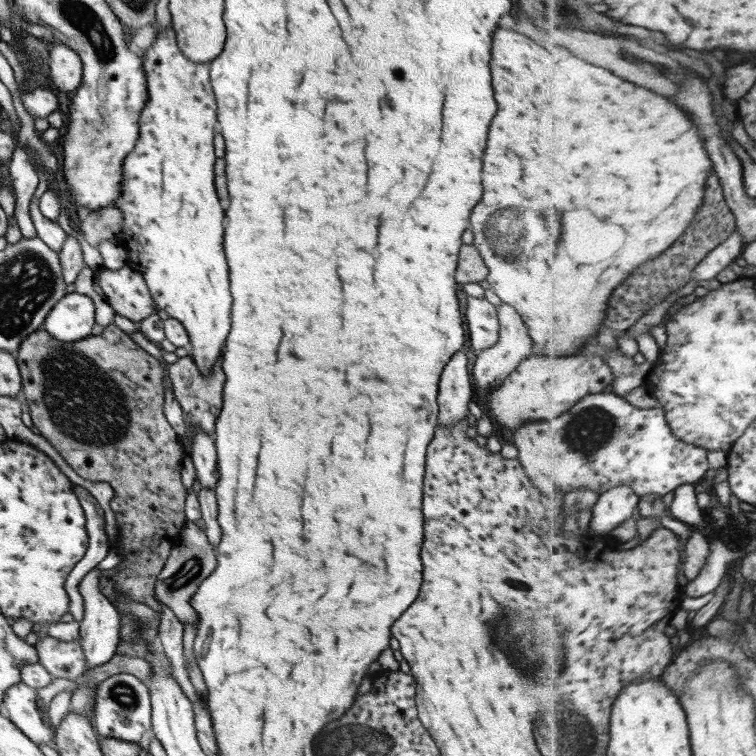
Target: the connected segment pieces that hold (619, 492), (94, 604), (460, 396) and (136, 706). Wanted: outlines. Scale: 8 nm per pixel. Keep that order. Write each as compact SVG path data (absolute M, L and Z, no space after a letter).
M619 486L609 490L598 498L586 520L598 535L609 535L609 532L623 524L627 518L635 514L635 507L640 496L628 486Z
M93 567L84 574L84 577L81 578L80 583L77 585L83 601L82 617L78 622L78 641L85 657L84 663L86 670L92 669L94 666L99 666L100 664L105 664L105 662L115 655L119 638L120 616L115 610L115 606L106 597L101 595L99 591L100 575L101 571Z
M457 351L445 363L438 380L436 426L449 430L459 420L467 418L467 402L471 400L471 389L467 358L463 352Z
M120 672L103 679L94 692L94 705L92 706L93 726L103 738L116 738L120 741L138 743L145 730L150 728L150 696L147 685L129 673Z

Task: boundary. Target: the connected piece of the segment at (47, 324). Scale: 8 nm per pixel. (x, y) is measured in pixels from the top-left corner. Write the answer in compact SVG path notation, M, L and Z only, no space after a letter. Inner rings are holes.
M75 291L63 295L42 322L50 337L67 343L91 335L95 323L91 297Z

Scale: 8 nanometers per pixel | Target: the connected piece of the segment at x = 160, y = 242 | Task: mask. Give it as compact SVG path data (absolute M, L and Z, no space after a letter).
M171 24L166 29L155 27L155 38L144 50L141 62L147 100L139 111L139 134L131 152L122 158L122 189L112 208L117 209L122 218L120 232L126 244L123 247L129 253L127 266L139 271L155 307L183 325L190 344L188 353L200 373L208 375L222 354L222 344L230 329L232 305L222 247L224 210L219 206L214 187L216 156L212 140L217 129L216 102L207 64L187 62L176 45Z

